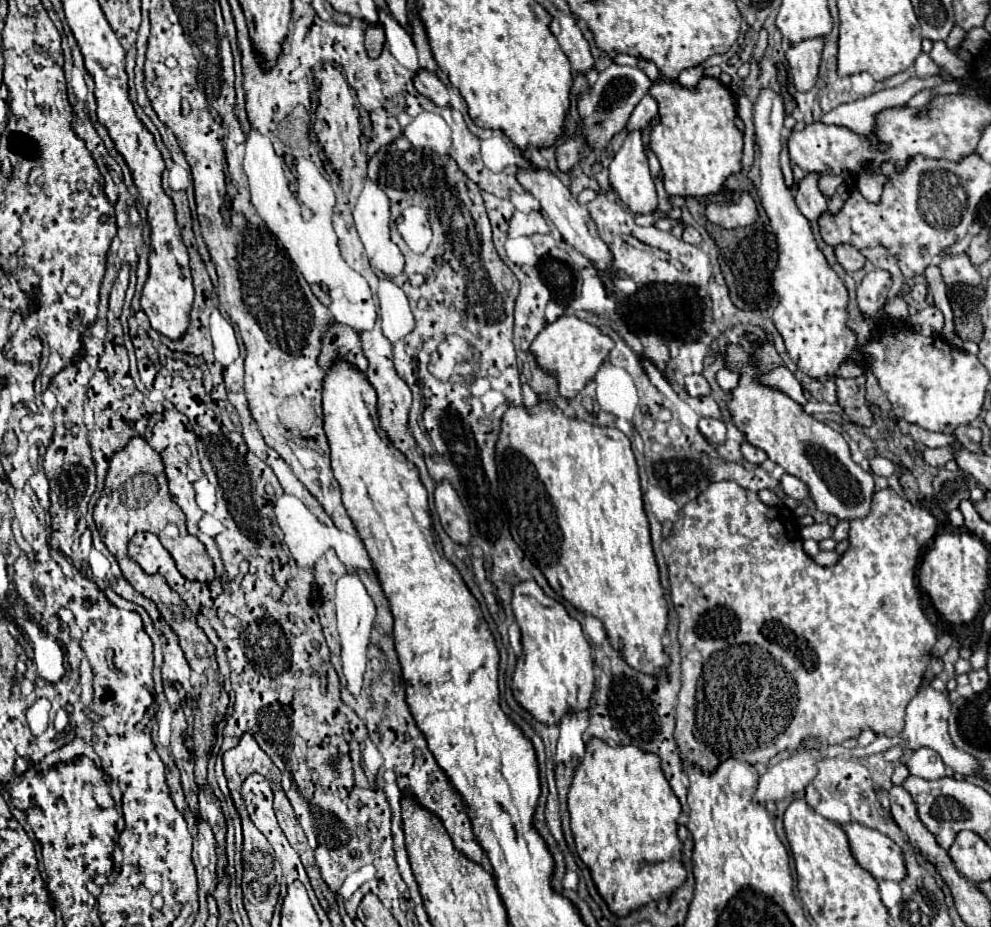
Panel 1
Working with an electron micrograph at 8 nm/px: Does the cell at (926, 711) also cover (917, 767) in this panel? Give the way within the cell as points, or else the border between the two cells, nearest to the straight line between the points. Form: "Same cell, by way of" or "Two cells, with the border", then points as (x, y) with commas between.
Two cells, with the border (912, 751), (918, 750), (922, 747), (933, 749), (936, 753), (939, 753), (939, 756), (943, 759), (943, 762), (946, 764), (946, 766)

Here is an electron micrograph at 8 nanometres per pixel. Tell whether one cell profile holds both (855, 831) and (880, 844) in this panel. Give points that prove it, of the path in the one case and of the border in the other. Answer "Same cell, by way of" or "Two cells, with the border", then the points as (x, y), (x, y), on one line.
Same cell, by way of (868, 837)

